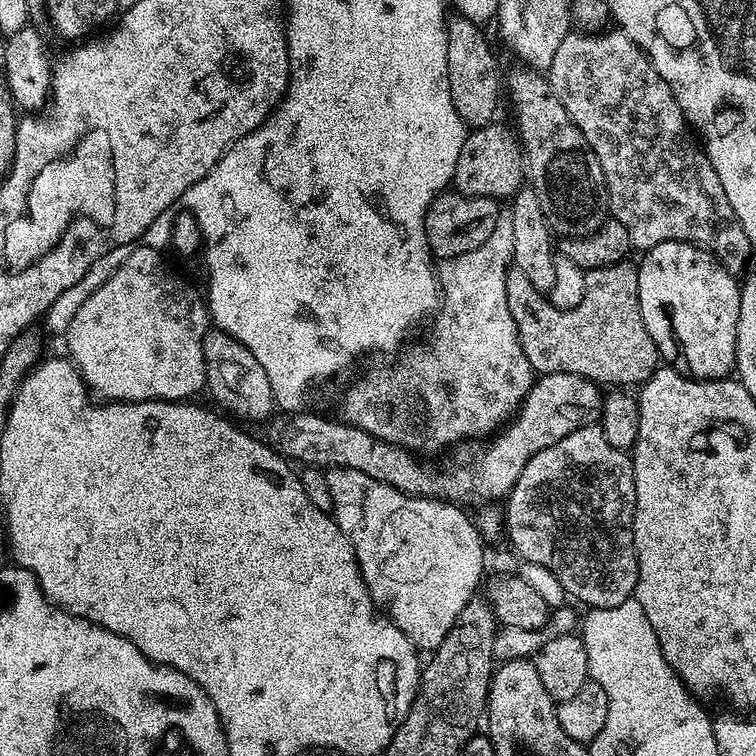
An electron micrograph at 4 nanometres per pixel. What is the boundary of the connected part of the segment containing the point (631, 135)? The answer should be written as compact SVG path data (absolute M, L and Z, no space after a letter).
M573 30L569 32L566 38L562 38L562 43L554 53L554 62L550 62L550 66L546 69L546 75L554 94L558 94L558 102L562 102L562 106L566 106L566 114L570 114L574 126L578 126L578 130L582 130L586 142L590 142L598 162L602 166L611 219L622 222L622 226L626 226L626 234L630 234L633 249L647 250L662 242L686 242L687 244L697 244L699 248L705 248L727 272L740 274L749 267L747 264L754 256L754 249L750 246L750 238L746 238L746 230L742 230L742 222L738 222L738 214L734 214L734 206L730 206L730 198L726 198L726 190L722 190L722 186L718 182L718 174L714 174L714 166L709 162L703 147L698 143L688 121L684 119L670 86L666 86L666 78L662 78L662 74L658 74L658 70L654 70L652 59L625 32L619 30L598 32Z

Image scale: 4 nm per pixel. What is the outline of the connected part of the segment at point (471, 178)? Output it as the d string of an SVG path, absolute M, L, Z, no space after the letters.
M493 122L484 128L473 128L465 135L451 182L451 187L457 193L504 202L515 196L525 183L526 161L517 133L509 125L508 129L500 123Z

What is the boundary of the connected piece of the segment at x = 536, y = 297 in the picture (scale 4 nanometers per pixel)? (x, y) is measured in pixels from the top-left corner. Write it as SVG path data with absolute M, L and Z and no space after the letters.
M631 259L611 264L605 268L587 269L584 284L588 289L584 292L580 304L573 308L559 308L548 301L549 297L540 293L516 267L508 269L506 278L506 302L510 306L510 314L516 323L516 333L520 339L522 350L536 374L578 374L587 380L593 380L601 386L639 386L647 382L656 373L661 363L660 352L656 349L654 338L650 338L650 330L646 330L646 322L642 322L642 310L638 302L638 267Z

